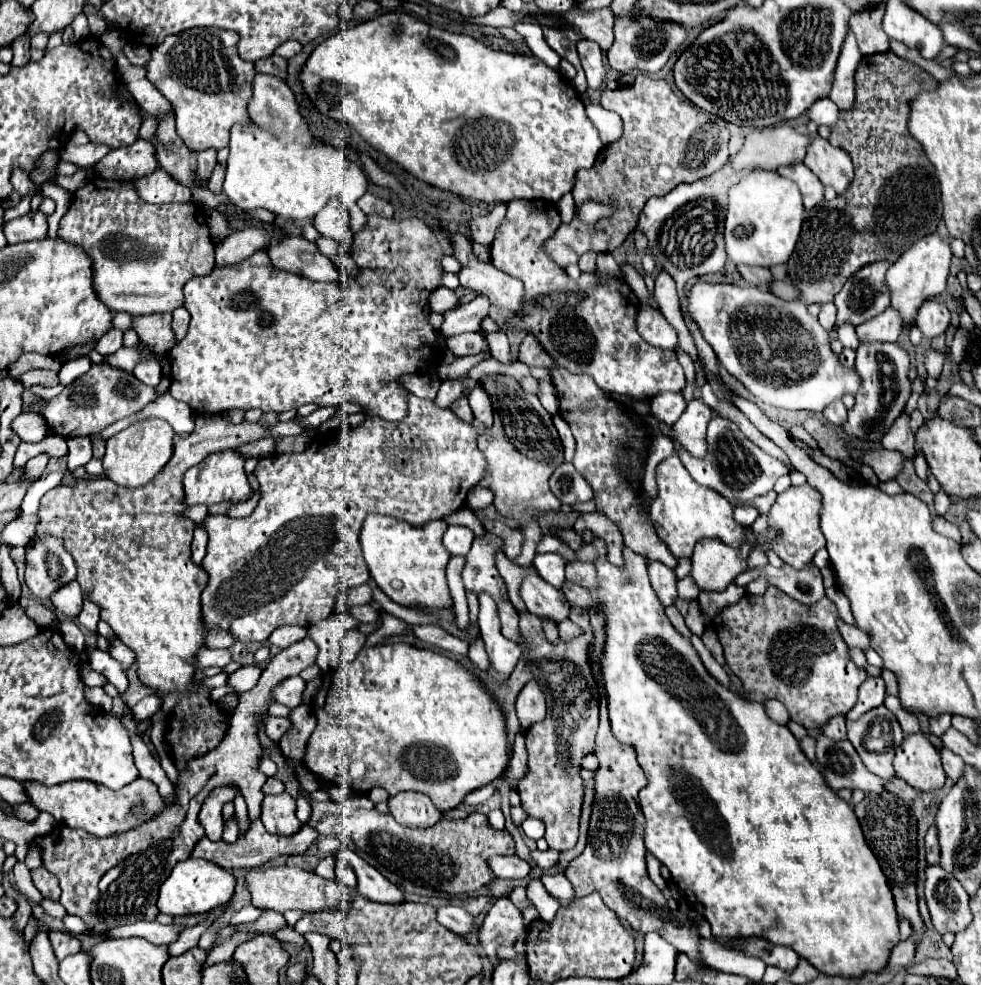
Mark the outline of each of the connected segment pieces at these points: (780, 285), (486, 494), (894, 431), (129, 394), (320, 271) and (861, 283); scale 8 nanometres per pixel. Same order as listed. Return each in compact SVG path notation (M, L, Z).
M775 280L773 284L769 284L769 292L771 294L775 294L775 296L779 296L779 298L783 298L783 300L795 300L797 296L797 292L795 292L795 288L789 284L789 282L779 282L779 280Z
M473 486L473 490L469 490L467 494L467 504L473 510L483 510L493 502L493 490L483 488L483 486Z
M901 414L895 424L891 426L891 430L883 436L881 440L883 448L887 450L899 450L903 456L907 456L909 460L915 458L915 436L909 428L909 418L905 414Z
M93 364L89 372L65 386L65 390L43 408L43 418L57 436L93 436L109 424L141 412L147 404L155 402L157 398L157 390L139 382L133 374L115 370L107 364Z
M287 236L285 240L267 248L275 268L301 274L317 282L339 282L341 272L337 266L317 250L315 242L301 236Z
M875 262L859 272L855 272L841 292L835 296L837 306L837 324L829 332L829 338L837 338L837 328L845 322L859 326L877 314L881 314L889 306L889 288L885 282L885 272L889 262Z

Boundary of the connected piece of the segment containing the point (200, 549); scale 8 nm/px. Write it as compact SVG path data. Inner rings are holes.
M201 526L195 528L195 538L193 538L191 550L193 550L193 562L201 564L203 558L205 558L205 552L207 552L207 532L205 532L205 528L201 528Z

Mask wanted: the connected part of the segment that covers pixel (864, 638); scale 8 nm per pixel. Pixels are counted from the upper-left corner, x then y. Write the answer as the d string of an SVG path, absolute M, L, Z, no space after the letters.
M837 620L837 626L839 626L839 632L847 646L857 646L861 650L869 646L869 636L863 630L859 630L857 626L849 626L843 620Z

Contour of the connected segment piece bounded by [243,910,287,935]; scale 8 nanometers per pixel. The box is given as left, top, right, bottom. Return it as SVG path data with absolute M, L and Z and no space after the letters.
M265 910L264 915L262 915L257 921L247 923L247 929L243 930L255 930L272 935L273 932L277 931L277 928L283 928L283 926L287 926L287 922L285 918L283 918L283 914L277 914L277 912Z

